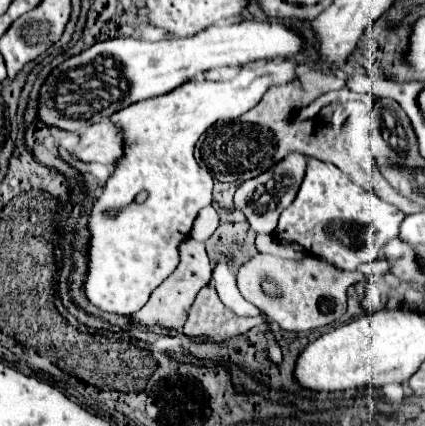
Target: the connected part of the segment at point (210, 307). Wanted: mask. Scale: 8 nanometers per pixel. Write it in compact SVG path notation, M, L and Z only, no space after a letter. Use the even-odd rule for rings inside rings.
M209 284L197 294L189 310L189 318L183 326L183 334L195 342L225 342L229 338L249 332L253 326L267 322L271 320L267 320L267 314L263 312L255 318L235 316L221 304L215 288Z

